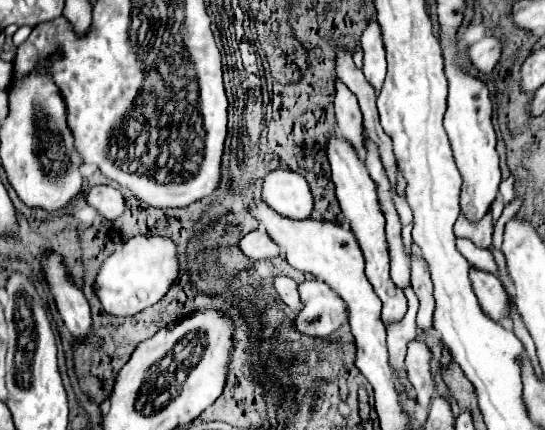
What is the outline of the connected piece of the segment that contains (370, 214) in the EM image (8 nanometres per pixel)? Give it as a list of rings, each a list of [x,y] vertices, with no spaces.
[[[330,137],[328,141],[328,159],[332,165],[332,181],[336,185],[336,197],[340,203],[340,209],[344,217],[350,223],[350,231],[354,233],[366,261],[366,277],[370,279],[376,295],[382,299],[382,321],[384,325],[396,323],[406,315],[406,297],[404,291],[394,285],[390,279],[390,257],[388,257],[388,243],[384,233],[384,213],[380,209],[376,185],[368,175],[368,169],[364,161],[358,157],[358,153],[352,149],[350,143],[346,143],[340,137]]]

